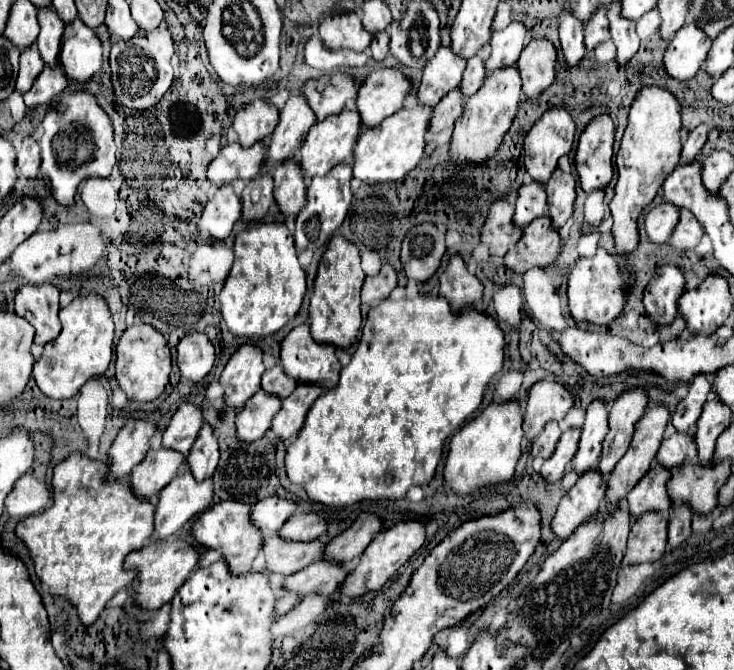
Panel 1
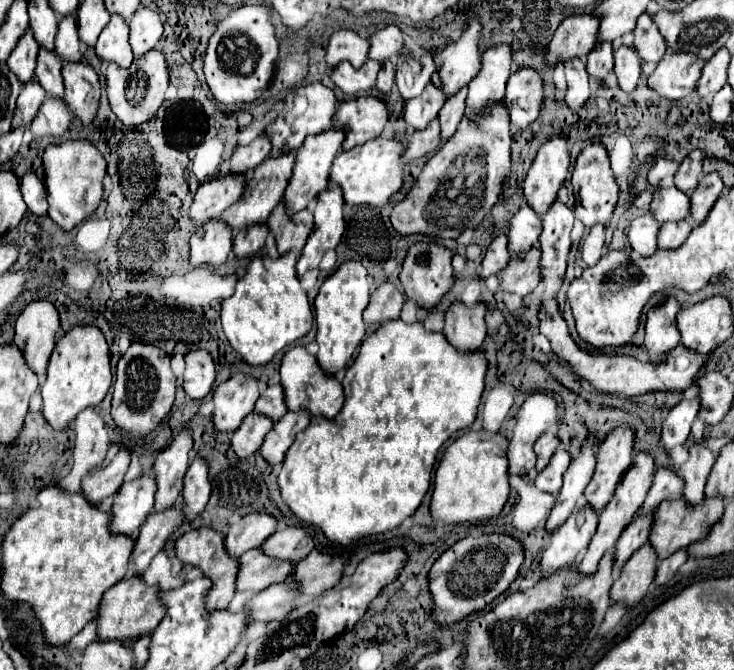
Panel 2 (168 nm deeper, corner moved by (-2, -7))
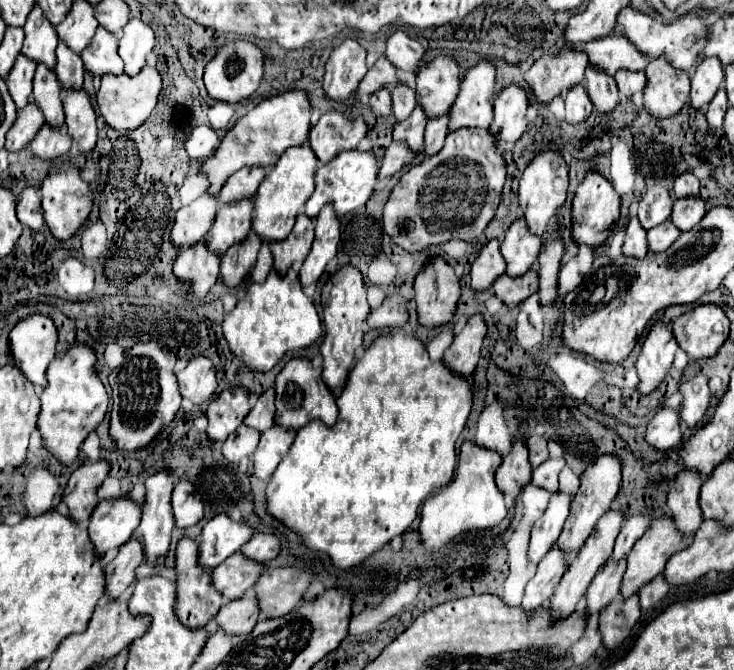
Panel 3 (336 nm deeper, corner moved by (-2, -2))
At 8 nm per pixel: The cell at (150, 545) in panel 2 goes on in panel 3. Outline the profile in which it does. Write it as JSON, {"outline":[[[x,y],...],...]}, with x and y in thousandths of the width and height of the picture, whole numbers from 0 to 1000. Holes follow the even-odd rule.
{"outline":[[[185,804],[169,810],[155,837],[142,846],[144,894],[161,894],[183,867],[183,849],[196,837],[196,819]]]}

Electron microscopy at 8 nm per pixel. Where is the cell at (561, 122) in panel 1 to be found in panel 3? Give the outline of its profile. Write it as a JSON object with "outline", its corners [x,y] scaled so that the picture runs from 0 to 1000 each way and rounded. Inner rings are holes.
{"outline":[[[744,225],[744,228],[730,231],[725,243],[714,252],[708,264],[708,279],[706,279],[706,303],[711,309],[722,348],[728,351],[741,348],[747,330],[757,321],[760,309],[768,306],[771,285],[774,285],[774,252],[771,252],[768,234],[757,225]]]}

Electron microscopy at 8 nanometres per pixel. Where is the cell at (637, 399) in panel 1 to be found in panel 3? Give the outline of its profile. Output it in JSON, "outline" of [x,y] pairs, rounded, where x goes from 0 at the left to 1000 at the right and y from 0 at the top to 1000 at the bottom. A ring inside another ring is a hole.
{"outline":[[[817,679],[804,697],[801,703],[796,703],[796,709],[790,712],[790,730],[777,754],[777,769],[771,775],[768,793],[760,804],[760,813],[768,819],[771,825],[771,843],[779,840],[779,834],[787,828],[790,816],[796,813],[796,807],[801,804],[801,799],[809,793],[815,775],[834,757],[834,748],[839,745],[842,727],[845,727],[845,685],[839,679]]]}

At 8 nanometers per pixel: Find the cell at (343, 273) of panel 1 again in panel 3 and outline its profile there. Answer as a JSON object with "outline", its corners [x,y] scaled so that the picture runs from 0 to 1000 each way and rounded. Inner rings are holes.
{"outline":[[[469,396],[439,431],[439,461],[441,461],[441,488],[444,500],[436,515],[441,533],[439,566],[452,584],[463,584],[471,575],[474,554],[482,542],[482,524],[493,515],[493,482],[501,473],[504,455],[499,449],[499,428],[493,410],[485,399]]]}

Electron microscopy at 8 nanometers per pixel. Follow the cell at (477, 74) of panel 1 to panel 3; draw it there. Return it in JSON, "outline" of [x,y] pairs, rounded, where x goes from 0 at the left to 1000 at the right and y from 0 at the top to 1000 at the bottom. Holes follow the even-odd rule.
{"outline":[[[610,172],[586,181],[580,196],[578,196],[578,222],[575,222],[575,228],[580,234],[597,228],[602,222],[602,216],[605,216],[608,201],[610,201]]]}

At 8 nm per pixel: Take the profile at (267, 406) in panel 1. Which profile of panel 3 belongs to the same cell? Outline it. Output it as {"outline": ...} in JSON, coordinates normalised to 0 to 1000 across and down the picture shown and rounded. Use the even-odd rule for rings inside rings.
{"outline":[[[327,634],[316,649],[311,649],[311,655],[302,661],[302,679],[316,688],[316,691],[327,691],[330,685],[341,682],[349,667],[351,667],[351,655],[354,646],[349,646],[349,640]]]}

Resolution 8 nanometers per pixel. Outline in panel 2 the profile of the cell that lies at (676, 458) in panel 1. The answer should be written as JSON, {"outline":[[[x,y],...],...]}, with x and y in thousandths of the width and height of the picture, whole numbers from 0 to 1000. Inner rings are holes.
{"outline":[[[899,696],[891,707],[891,719],[888,728],[880,737],[880,746],[872,758],[872,764],[886,764],[891,758],[896,758],[896,752],[902,746],[916,746],[924,743],[932,731],[932,722],[926,722],[926,710],[921,710],[921,699],[916,696]]]}

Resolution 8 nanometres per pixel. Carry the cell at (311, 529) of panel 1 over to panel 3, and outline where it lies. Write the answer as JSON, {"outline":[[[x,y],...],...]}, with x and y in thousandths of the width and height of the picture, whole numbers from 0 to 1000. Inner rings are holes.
{"outline":[[[349,796],[349,799],[343,799],[343,804],[338,810],[332,810],[332,816],[327,822],[332,831],[338,831],[349,840],[362,840],[379,828],[381,807],[373,799]]]}

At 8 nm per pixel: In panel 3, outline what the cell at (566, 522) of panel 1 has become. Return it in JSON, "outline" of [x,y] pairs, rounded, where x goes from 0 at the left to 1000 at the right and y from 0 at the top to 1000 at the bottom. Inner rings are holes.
{"outline":[[[766,819],[747,822],[747,828],[733,840],[730,858],[717,873],[717,885],[708,900],[711,909],[717,915],[725,915],[733,906],[741,906],[747,900],[747,894],[752,891],[752,885],[768,855],[771,855],[768,822]]]}

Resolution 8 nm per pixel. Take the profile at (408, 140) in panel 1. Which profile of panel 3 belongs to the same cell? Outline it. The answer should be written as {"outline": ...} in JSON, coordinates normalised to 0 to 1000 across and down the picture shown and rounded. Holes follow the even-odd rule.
{"outline":[[[469,225],[463,231],[458,231],[450,243],[436,246],[431,252],[431,279],[428,288],[422,291],[417,309],[414,309],[414,321],[420,321],[422,327],[431,327],[433,315],[444,306],[452,303],[455,318],[460,324],[499,306],[499,300],[507,294],[510,279],[512,279],[512,261],[515,261],[515,240],[504,225]]]}

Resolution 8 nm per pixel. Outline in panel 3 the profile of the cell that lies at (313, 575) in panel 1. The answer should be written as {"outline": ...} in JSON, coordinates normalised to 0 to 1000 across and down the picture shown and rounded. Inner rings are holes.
{"outline":[[[332,888],[330,894],[305,900],[294,918],[294,930],[308,948],[338,948],[346,939],[351,918],[349,891]]]}

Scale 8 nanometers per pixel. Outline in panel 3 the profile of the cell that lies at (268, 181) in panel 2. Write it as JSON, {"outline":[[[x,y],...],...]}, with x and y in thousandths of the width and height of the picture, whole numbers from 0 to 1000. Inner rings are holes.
{"outline":[[[330,297],[327,303],[302,306],[286,345],[278,354],[283,375],[302,384],[311,369],[332,360],[341,348],[343,333],[343,297]]]}

